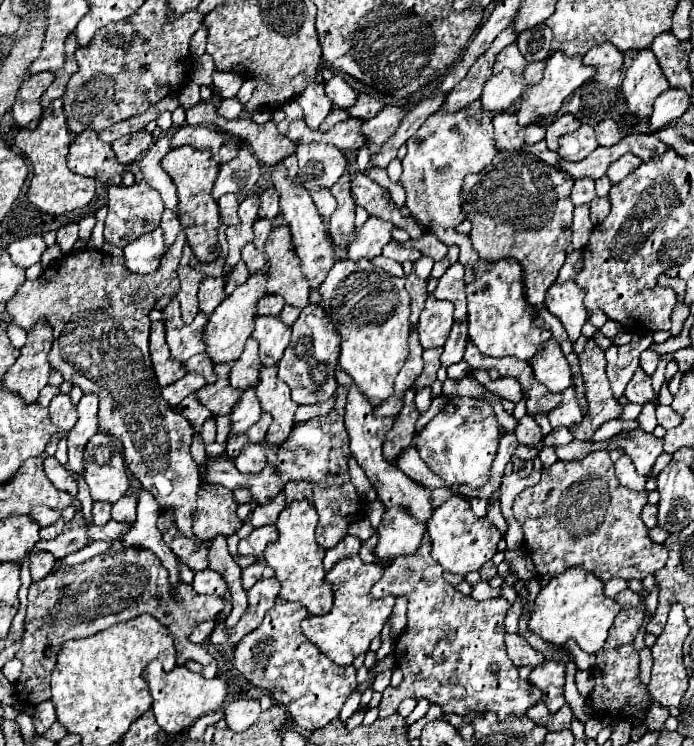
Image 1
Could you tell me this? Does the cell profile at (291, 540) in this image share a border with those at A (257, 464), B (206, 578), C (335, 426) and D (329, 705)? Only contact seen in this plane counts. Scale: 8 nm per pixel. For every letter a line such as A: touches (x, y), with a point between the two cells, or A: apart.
A: apart
B: apart
C: touches (316, 527)
D: touches (299, 603)

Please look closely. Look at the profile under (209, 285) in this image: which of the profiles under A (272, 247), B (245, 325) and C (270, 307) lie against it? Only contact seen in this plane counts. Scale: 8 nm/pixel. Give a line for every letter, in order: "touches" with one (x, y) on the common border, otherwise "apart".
A: apart
B: touches (217, 306)
C: apart

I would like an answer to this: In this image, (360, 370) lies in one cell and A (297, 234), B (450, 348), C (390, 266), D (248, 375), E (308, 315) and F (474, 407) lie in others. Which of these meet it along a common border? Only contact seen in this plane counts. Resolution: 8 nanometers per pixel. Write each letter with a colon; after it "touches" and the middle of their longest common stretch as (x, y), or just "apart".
A: touches (327, 274)
B: apart
C: touches (385, 270)
D: apart
E: touches (334, 328)
F: apart

